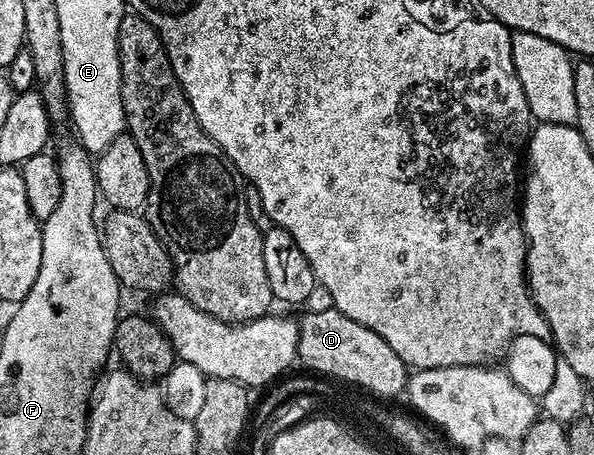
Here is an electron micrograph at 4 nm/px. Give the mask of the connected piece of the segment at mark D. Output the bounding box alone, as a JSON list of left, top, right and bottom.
[298,309,409,396]

